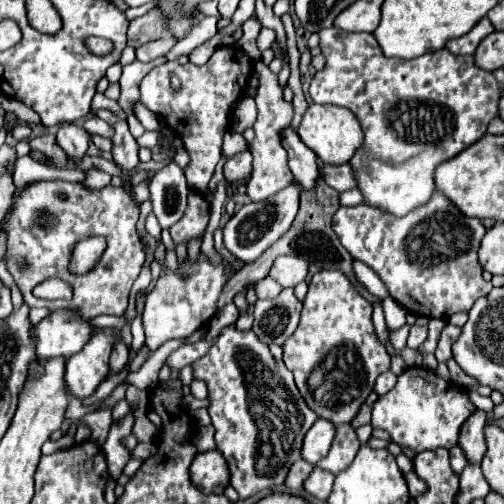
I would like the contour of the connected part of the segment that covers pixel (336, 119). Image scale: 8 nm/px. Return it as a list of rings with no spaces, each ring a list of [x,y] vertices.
[[[309,104],[309,108],[303,114],[303,120],[297,128],[297,134],[301,136],[303,144],[311,148],[323,162],[327,164],[345,164],[351,160],[355,150],[363,144],[363,132],[359,122],[355,120],[355,114],[351,110],[331,106],[331,104]]]

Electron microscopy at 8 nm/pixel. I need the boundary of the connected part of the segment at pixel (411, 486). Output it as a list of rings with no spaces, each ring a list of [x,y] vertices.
[[[411,471],[405,475],[405,480],[407,482],[409,493],[411,497],[415,498],[427,490],[427,485],[415,474],[414,471]]]

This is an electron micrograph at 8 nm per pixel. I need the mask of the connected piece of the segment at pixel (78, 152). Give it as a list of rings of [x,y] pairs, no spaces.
[[[63,124],[57,132],[57,144],[67,152],[69,158],[81,160],[89,146],[89,132],[77,124]]]

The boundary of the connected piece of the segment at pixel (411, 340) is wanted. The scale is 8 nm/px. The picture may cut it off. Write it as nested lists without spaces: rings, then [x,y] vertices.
[[[411,326],[409,338],[407,338],[407,348],[417,350],[425,342],[425,338],[427,338],[427,328],[423,328],[423,326]]]

